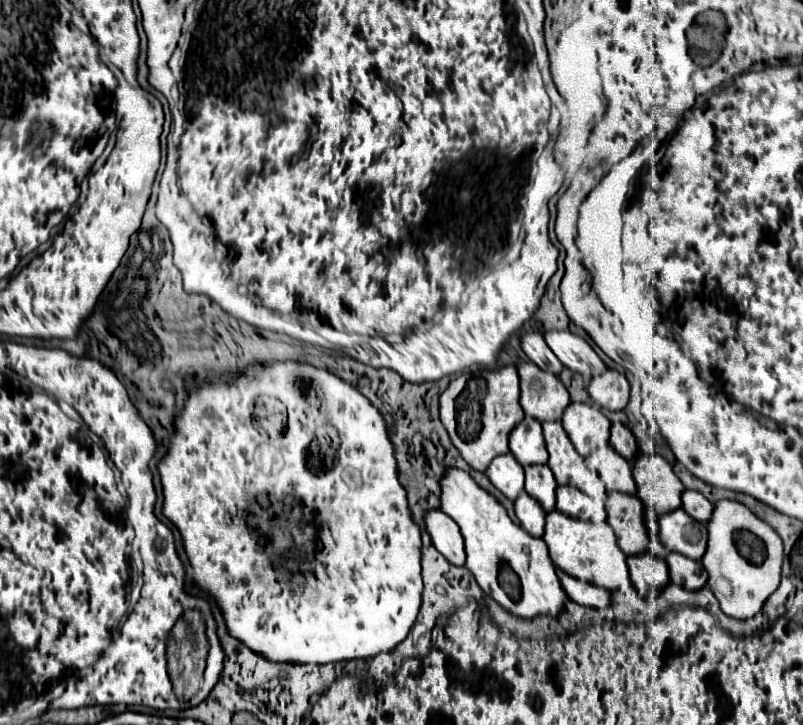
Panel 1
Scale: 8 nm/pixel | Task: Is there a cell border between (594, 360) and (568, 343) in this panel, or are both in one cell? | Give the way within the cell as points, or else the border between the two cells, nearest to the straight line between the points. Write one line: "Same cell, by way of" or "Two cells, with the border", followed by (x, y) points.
Same cell, by way of (581, 347)

